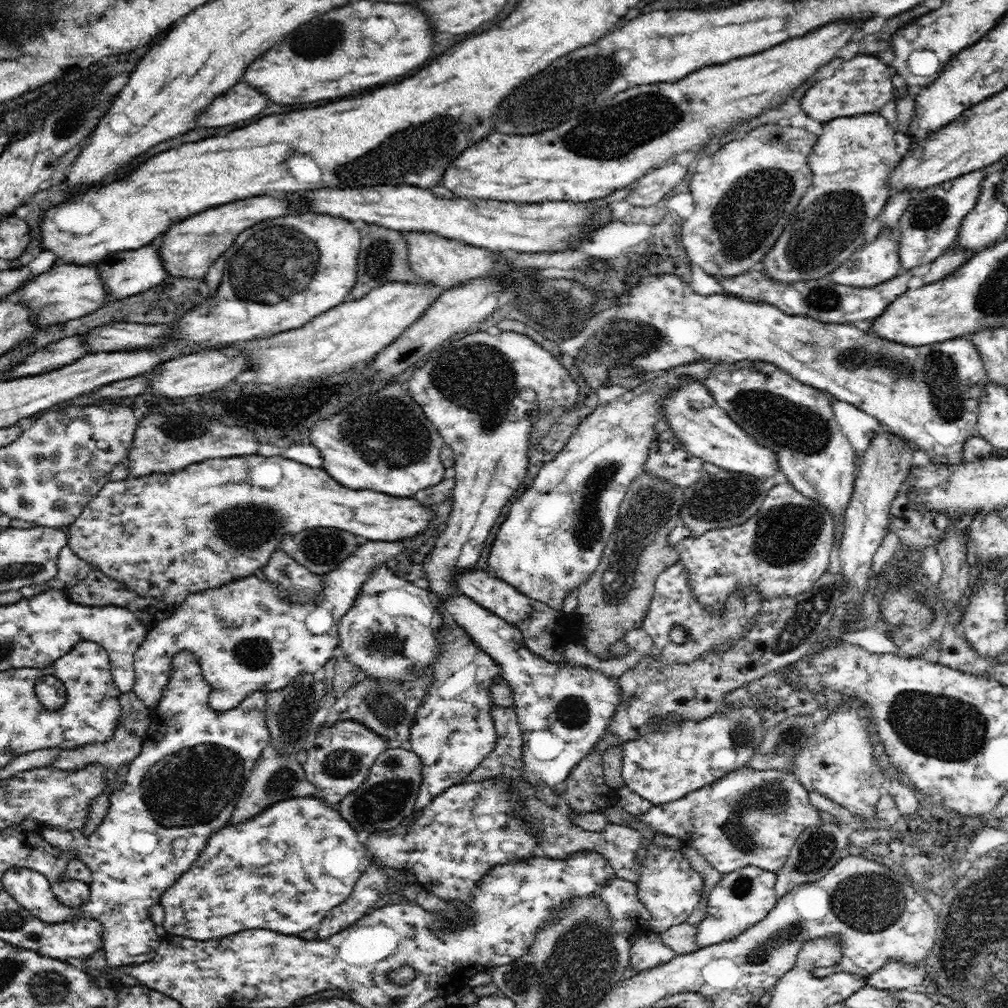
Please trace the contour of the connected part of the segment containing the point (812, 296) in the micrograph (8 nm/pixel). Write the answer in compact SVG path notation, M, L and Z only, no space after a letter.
M910 269L902 270L894 278L870 288L858 288L834 283L822 277L811 281L798 281L795 283L780 283L774 281L763 271L751 270L744 274L736 274L732 278L717 278L726 294L744 295L754 298L756 302L767 302L777 306L790 316L802 315L815 318L826 324L851 323L854 320L877 319L885 308L898 298L906 289L908 281L912 278Z

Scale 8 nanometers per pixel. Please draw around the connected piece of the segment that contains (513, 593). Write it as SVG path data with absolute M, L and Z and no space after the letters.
M466 570L455 576L455 586L460 594L474 599L511 625L524 620L533 609L533 600L494 574L496 571Z

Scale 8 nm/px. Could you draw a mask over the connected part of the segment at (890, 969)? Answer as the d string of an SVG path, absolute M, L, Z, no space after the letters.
M890 959L890 962L868 977L867 984L871 987L884 990L902 990L910 986L920 986L925 980L927 972L924 964L920 966L905 966L898 959Z

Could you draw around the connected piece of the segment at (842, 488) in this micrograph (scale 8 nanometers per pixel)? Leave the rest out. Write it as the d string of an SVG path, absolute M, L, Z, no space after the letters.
M746 359L734 362L726 371L708 377L703 383L716 399L718 406L728 413L735 424L778 457L779 470L788 477L787 482L790 482L806 499L822 504L824 508L830 510L836 521L834 539L839 544L839 540L843 537L842 516L850 504L858 468L855 467L854 450L836 421L830 399L824 397L812 385L804 384L775 364L762 360Z

